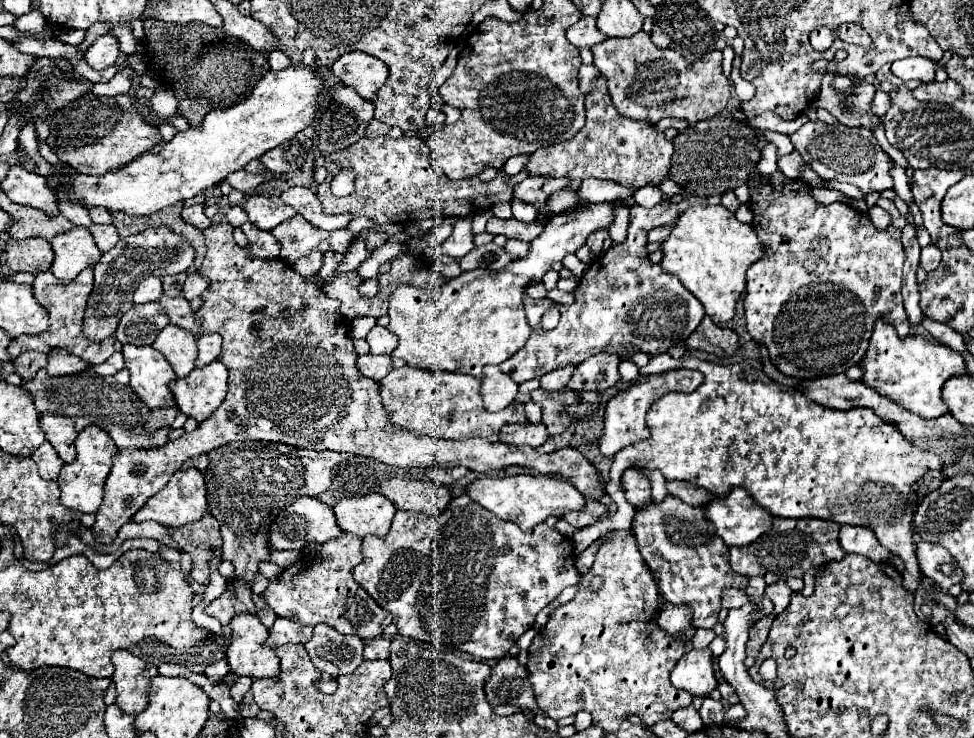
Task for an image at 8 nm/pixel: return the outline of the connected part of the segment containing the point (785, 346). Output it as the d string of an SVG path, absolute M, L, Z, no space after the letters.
M777 171L775 175L761 175L757 181L749 181L749 191L751 191L751 201L749 207L753 211L753 227L759 235L759 239L765 243L767 247L767 255L751 265L751 269L747 271L747 297L743 301L745 305L745 317L747 317L747 331L749 335L761 345L767 347L769 351L769 359L771 363L789 377L795 379L819 379L825 375L837 375L837 373L845 373L849 367L859 365L861 359L865 357L869 339L873 335L875 329L875 321L877 319L885 319L889 321L889 325L893 325L899 333L899 337L907 337L909 335L909 321L903 309L902 288L902 271L903 261L905 261L905 253L903 253L903 243L901 243L901 229L897 227L887 227L887 229L877 229L873 227L871 219L867 213L861 213L857 209L851 209L845 203L831 203L831 205L821 205L817 203L811 193L809 193L809 185L801 179L789 179L785 177L781 171Z

